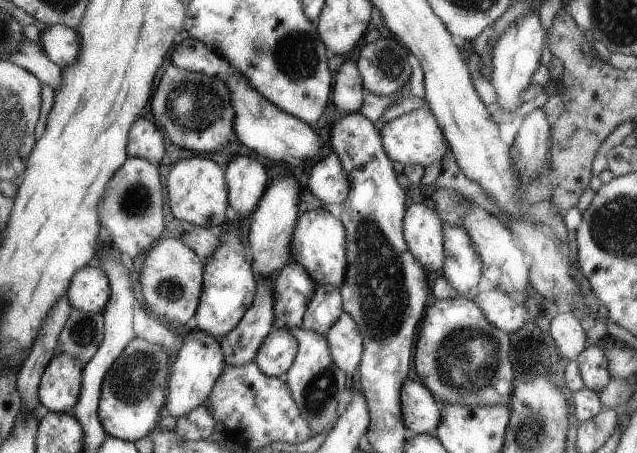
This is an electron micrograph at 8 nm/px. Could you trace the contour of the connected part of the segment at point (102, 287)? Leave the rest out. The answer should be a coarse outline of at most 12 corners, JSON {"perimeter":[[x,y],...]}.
{"perimeter":[[97,264],[75,273],[66,294],[72,308],[102,314],[109,277]]}

